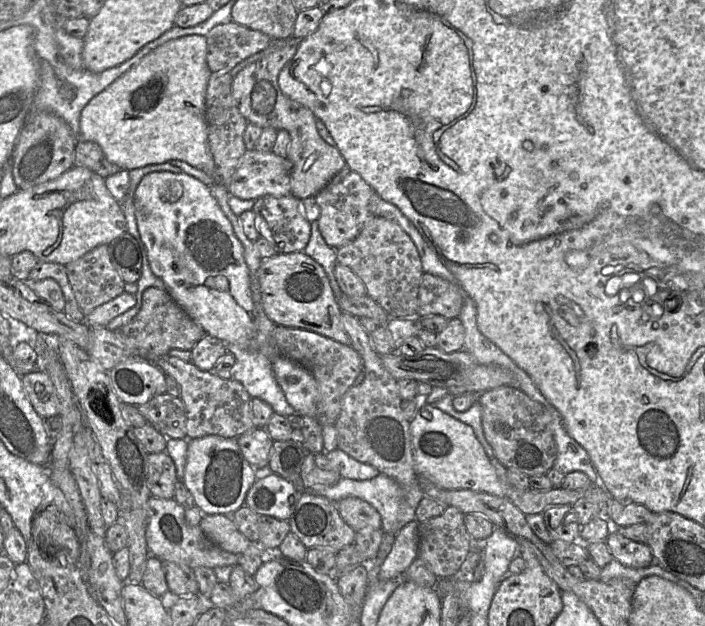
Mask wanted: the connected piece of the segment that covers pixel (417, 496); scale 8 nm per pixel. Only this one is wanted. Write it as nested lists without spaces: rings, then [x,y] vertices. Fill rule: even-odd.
[[[384,473],[367,480],[354,480],[341,478],[332,485],[315,485],[306,489],[313,494],[324,496],[334,503],[346,497],[358,497],[370,503],[380,514],[382,530],[384,533],[397,534],[406,524],[416,520],[416,509],[425,494],[419,483],[413,483],[410,488],[404,490],[399,484]]]

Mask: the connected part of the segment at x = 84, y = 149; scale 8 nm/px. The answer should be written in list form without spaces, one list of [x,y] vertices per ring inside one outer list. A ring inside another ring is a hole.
[[[81,138],[78,139],[75,148],[74,166],[85,167],[104,179],[124,170],[109,162],[97,143]]]

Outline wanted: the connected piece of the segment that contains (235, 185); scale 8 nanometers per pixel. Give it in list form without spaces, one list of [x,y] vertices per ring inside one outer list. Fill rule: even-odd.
[[[257,149],[246,150],[227,190],[242,200],[291,194],[292,163],[288,158]]]

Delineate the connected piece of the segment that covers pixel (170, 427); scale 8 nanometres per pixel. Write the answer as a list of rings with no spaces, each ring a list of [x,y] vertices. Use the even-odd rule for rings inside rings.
[[[157,395],[138,406],[141,415],[166,438],[186,439],[186,410],[180,397]]]

